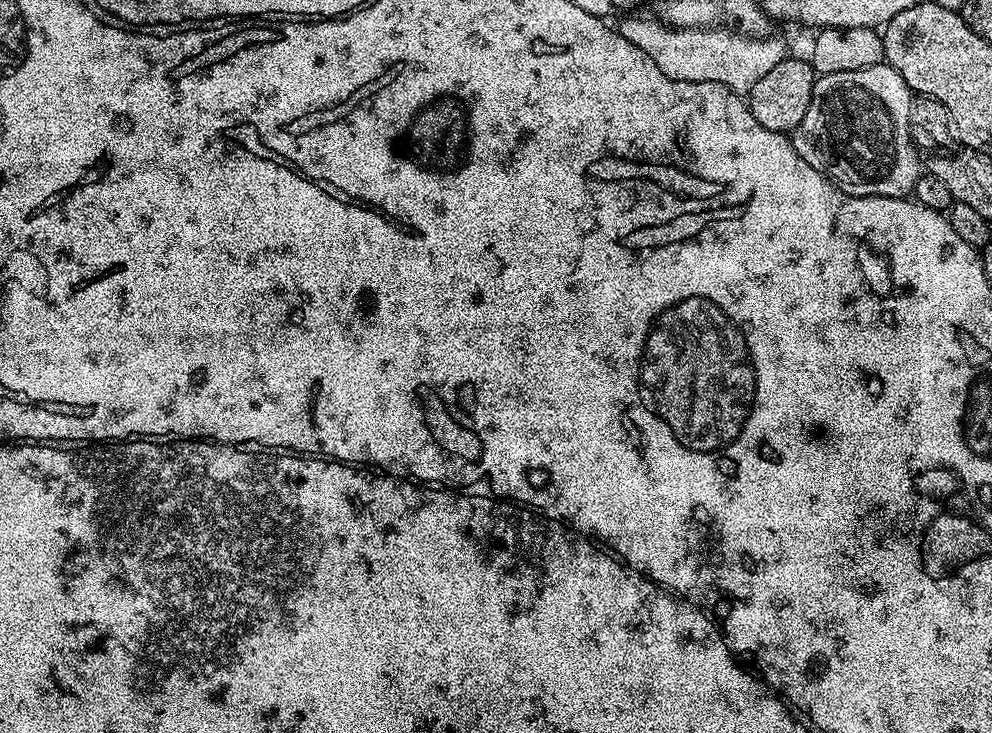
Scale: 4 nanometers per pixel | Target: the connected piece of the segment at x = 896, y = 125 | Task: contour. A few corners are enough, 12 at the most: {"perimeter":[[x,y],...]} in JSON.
{"perimeter":[[887,62],[817,79],[791,133],[848,196],[922,175],[913,91]]}

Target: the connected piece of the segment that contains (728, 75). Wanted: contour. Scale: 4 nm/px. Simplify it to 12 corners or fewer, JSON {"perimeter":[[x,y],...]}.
{"perimeter":[[625,15],[622,38],[678,82],[747,94],[780,40]]}

